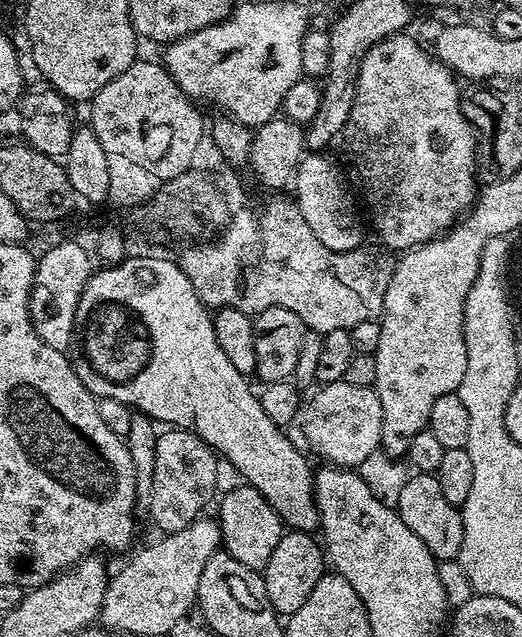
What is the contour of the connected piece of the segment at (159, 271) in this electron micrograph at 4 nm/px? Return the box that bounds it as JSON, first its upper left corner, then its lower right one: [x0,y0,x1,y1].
[74,255,320,533]

